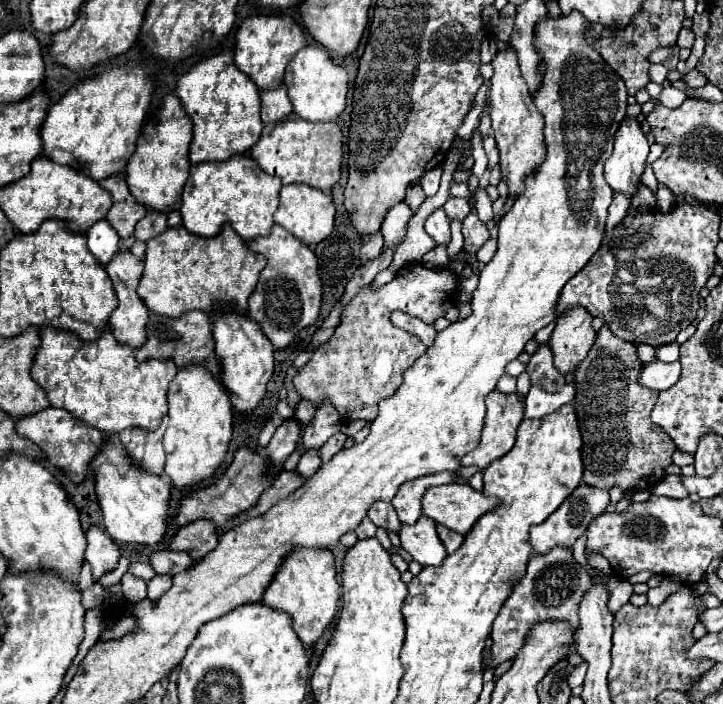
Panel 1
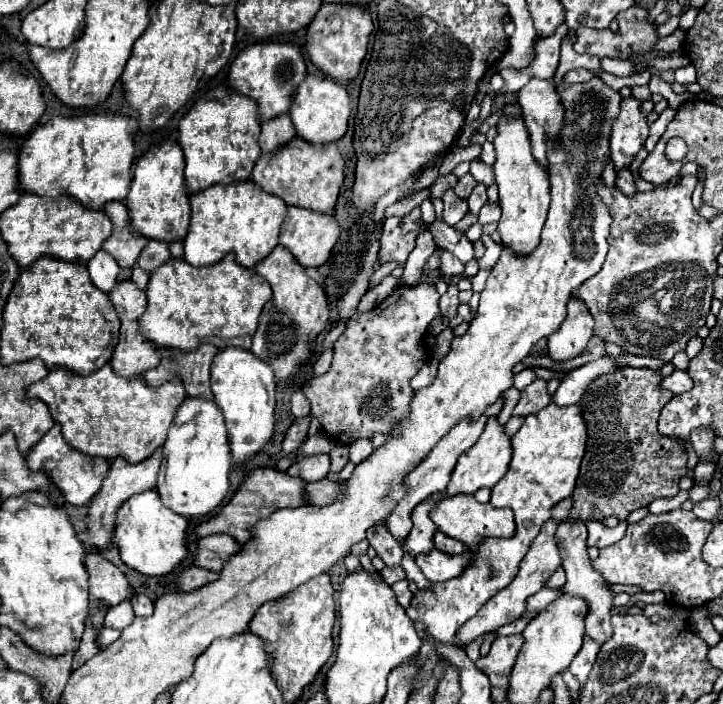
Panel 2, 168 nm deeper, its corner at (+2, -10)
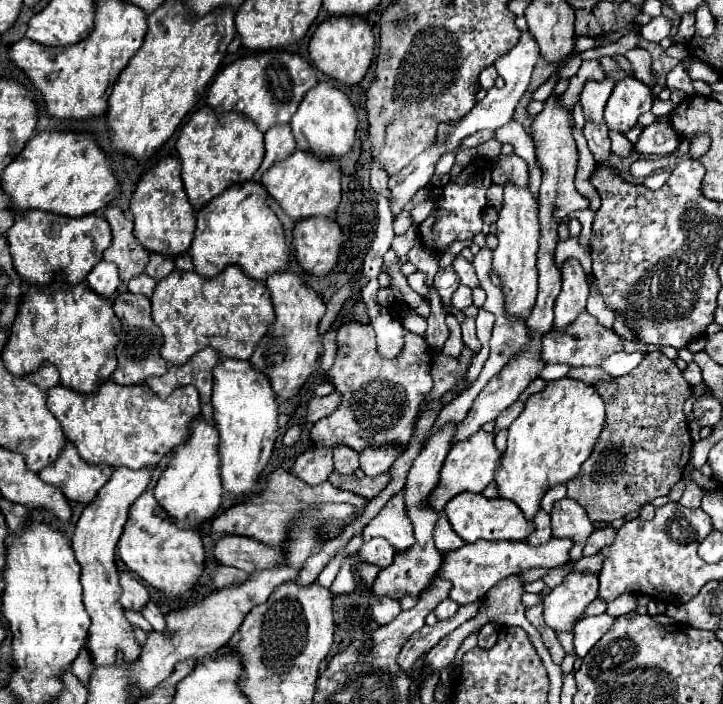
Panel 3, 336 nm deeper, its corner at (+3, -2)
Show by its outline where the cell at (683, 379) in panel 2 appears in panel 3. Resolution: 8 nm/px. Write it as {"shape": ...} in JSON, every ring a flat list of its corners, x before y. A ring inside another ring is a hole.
{"shape":[[696,363,688,365,688,369,684,371,684,377,688,379,690,385,700,385,702,383,702,371,700,371,700,367]]}

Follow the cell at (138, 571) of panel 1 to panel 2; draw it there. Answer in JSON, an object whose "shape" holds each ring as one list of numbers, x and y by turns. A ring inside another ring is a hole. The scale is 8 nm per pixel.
{"shape":[[125,600,115,607,110,607,106,613,104,625,119,631,129,626,135,618,130,600]]}

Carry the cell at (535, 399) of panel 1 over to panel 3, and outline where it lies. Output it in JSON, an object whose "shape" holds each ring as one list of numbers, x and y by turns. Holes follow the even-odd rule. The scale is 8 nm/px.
{"shape":[[620,351,616,355,610,355,600,367,606,369,608,373,612,373,614,377,620,377,620,375,628,375,634,367,638,367,642,363,642,359,648,355,648,351,634,351,634,353,626,353,626,351]]}

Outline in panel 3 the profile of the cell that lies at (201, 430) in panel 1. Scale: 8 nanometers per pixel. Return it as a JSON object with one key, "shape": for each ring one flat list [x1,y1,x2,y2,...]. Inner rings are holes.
{"shape":[[202,417,192,421,190,437,184,445,174,447,174,459,168,469,162,473,158,485,154,487,154,497,158,505,168,513,168,517,180,529,198,529,204,521,208,521,218,509,222,501,220,487,220,459,218,459,218,431,208,425]]}

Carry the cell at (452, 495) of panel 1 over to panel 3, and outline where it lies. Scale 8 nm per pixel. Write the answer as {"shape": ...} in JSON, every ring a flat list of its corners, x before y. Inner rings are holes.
{"shape":[[460,493,446,505,446,515,452,529,466,541,476,543,478,539,498,541,498,539,512,539,512,541,526,541,528,535,534,531,534,523,524,517,520,507,510,499,486,499,480,493]]}

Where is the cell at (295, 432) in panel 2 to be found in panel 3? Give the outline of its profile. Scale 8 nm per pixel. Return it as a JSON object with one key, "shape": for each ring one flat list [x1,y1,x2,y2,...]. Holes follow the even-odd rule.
{"shape":[[332,393,332,395,326,395,326,397,314,397,308,405,308,423,316,423,316,419,322,419,322,417,328,417,330,413,334,413,340,405,340,393]]}

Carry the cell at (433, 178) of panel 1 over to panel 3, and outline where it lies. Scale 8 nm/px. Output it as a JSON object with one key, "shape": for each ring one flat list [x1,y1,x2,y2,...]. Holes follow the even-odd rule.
{"shape":[[422,201,422,203,414,205,414,207,410,209,410,219,412,219,416,225,420,225,420,223,430,215,432,207,434,207,432,201]]}

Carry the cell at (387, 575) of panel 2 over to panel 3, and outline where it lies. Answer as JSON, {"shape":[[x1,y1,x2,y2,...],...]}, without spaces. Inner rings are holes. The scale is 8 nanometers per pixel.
{"shape":[[367,563,357,565,357,574,362,581,362,585,367,588,372,586,380,571,380,568,376,567,376,565,370,565]]}

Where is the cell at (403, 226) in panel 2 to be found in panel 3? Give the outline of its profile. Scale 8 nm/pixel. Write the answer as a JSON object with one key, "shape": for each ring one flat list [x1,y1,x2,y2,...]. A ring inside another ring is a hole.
{"shape":[[374,161,372,169,370,169,370,185,378,195,388,195,388,173]]}

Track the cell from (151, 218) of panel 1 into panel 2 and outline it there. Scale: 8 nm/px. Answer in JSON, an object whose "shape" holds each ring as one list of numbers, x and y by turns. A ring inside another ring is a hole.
{"shape":[[147,239,145,249,141,251,137,265,145,271,153,271,155,267,159,267,161,263,165,263,165,259,169,259,169,247,165,241,157,241,157,239]]}

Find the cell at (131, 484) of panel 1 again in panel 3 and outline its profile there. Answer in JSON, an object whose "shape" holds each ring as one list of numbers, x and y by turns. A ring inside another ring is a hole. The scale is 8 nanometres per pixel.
{"shape":[[152,491,140,495,140,499,136,499,136,503,130,507,130,517,118,541,118,555,132,573,136,573,156,591,170,599,182,601,188,601,194,595,206,559,200,535,196,531,178,529,172,519,164,515,164,509,156,503]]}

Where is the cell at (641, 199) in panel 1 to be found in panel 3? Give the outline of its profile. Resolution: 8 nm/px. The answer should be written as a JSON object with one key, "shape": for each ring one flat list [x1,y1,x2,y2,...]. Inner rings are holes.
{"shape":[[610,131,610,141,612,141,612,151,620,157,628,157,630,155,630,149,632,149,632,143,624,137,624,133,620,131]]}

